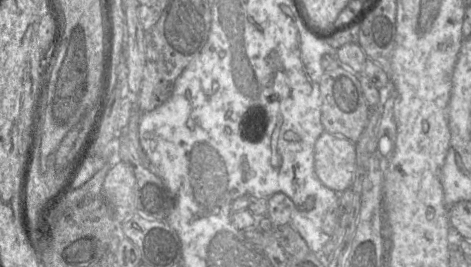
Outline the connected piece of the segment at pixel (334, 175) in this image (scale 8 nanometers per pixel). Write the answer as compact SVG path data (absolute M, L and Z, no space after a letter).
M324 131L315 142L314 168L323 185L338 193L345 192L357 170L356 143Z

